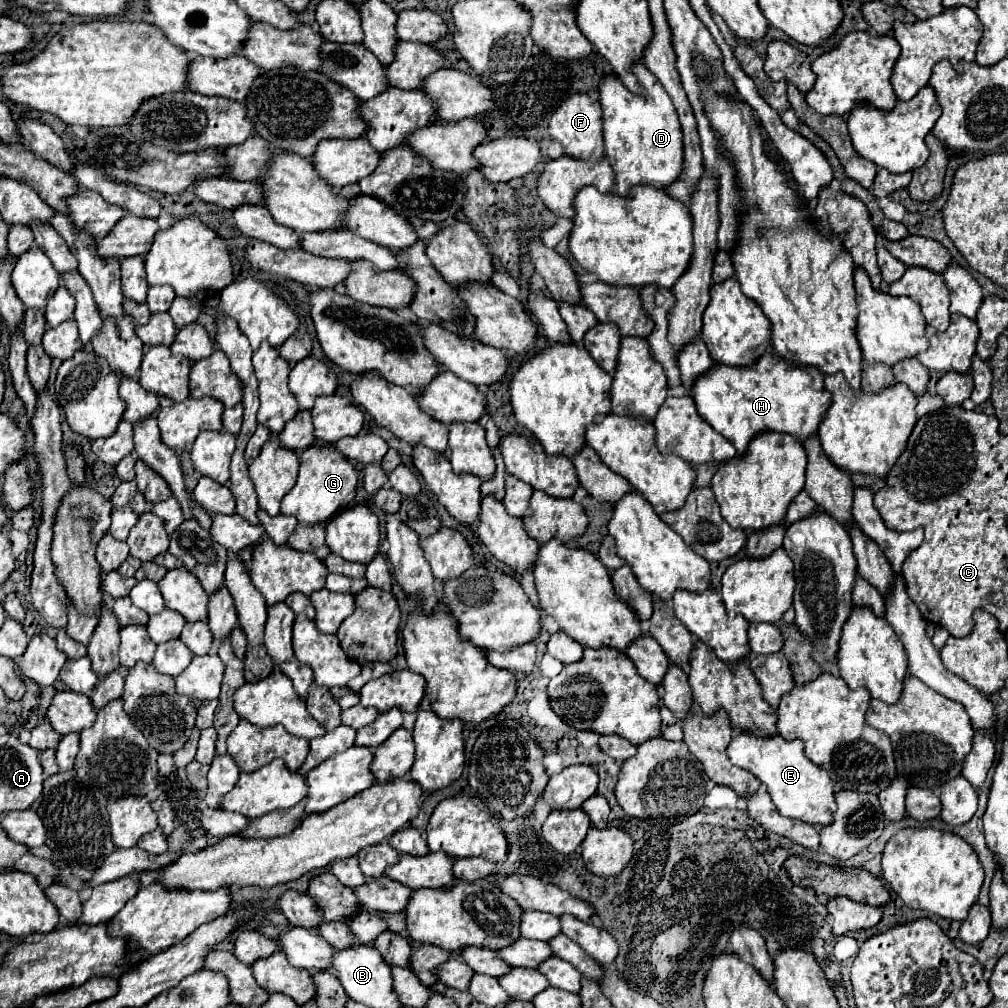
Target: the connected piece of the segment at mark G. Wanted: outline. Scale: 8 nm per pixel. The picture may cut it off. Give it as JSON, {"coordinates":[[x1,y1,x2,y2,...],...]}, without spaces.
{"coordinates":[[334,445,304,449,300,453,298,481,282,499,280,511,284,515,270,517,266,511,258,511,258,519,264,525,266,533,272,537,272,541,276,545,284,545,286,539,292,535,296,523,302,523,302,525,324,523,334,513,346,509,356,495,356,485,358,485,358,471,354,469,354,465,340,451,334,449]]}

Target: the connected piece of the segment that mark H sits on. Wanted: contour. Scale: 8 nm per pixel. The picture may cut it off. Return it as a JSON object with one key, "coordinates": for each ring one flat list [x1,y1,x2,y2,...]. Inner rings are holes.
{"coordinates":[[700,337,692,345,686,345,684,353,678,357,682,387,688,391,688,395,692,393,698,413,718,433,732,441,740,457,744,457,748,451,750,441,764,431,792,433,802,443,818,433,818,427,828,407,832,405,832,395,824,389,824,375,816,367,794,365,792,361,776,357,772,351,770,355,760,357,752,367,728,367,718,363,712,369,714,363,716,361,710,359,708,349]]}

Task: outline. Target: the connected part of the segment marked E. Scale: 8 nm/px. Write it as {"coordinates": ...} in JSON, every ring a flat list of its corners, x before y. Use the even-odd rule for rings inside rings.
{"coordinates":[[738,731,728,745,728,757,736,767,750,771,762,781,762,785,766,785,780,815,810,823,814,827,826,827,834,821,836,789,832,785,832,779,828,777,828,773,824,773,824,769,820,769,804,755,804,743,800,739,786,741,778,735,760,739]]}

